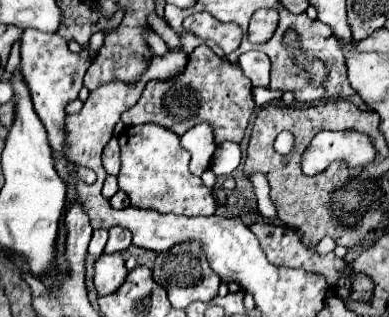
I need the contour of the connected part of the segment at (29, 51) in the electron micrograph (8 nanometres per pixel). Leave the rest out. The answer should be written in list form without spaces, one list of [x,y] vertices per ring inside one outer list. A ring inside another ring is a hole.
[[[25,29],[21,41],[21,73],[27,81],[27,87],[31,91],[33,107],[39,119],[43,121],[49,137],[49,145],[55,151],[61,151],[65,145],[63,135],[63,121],[65,121],[65,105],[73,99],[77,99],[79,89],[83,87],[83,75],[91,65],[91,55],[87,49],[81,49],[79,53],[71,53],[67,49],[67,41],[59,35],[47,35],[43,31]]]

